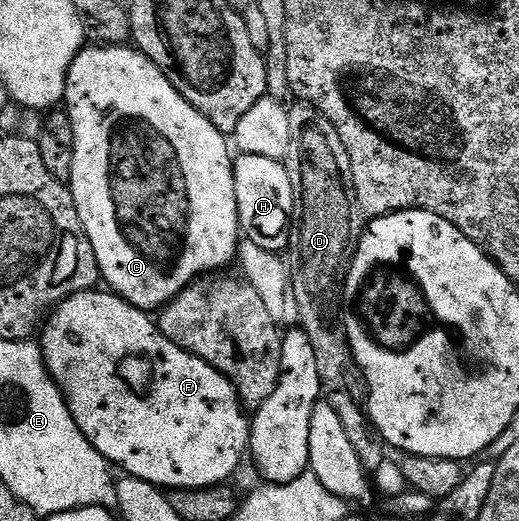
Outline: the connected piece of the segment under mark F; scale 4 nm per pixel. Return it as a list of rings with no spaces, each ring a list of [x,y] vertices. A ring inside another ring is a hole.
[[[91,291],[88,293],[77,293],[67,297],[58,308],[47,316],[44,328],[41,330],[40,348],[42,357],[46,361],[46,370],[50,372],[54,382],[58,385],[58,390],[66,398],[66,406],[72,411],[80,431],[100,451],[100,455],[110,462],[111,466],[118,465],[123,470],[123,474],[144,479],[148,483],[161,487],[163,490],[172,489],[212,489],[215,485],[229,482],[230,476],[238,469],[242,457],[247,456],[250,447],[250,431],[252,422],[245,417],[244,406],[238,399],[238,393],[234,390],[234,384],[226,378],[216,367],[212,367],[204,359],[176,347],[172,339],[168,339],[156,324],[155,318],[149,312],[137,309],[135,305],[129,305],[123,297],[118,297],[109,291]]]

